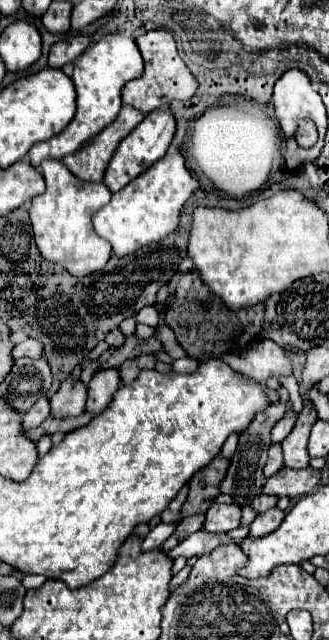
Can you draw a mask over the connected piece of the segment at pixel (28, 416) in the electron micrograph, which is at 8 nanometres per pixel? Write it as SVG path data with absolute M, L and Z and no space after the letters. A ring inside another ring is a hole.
M40 397L40 399L34 403L34 407L22 415L22 427L24 427L24 431L30 431L30 429L38 427L48 415L50 415L48 399L46 399L46 397Z

